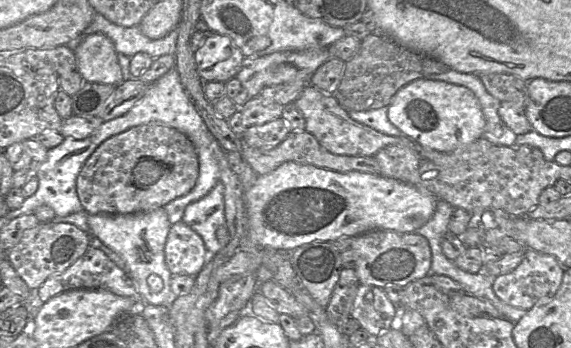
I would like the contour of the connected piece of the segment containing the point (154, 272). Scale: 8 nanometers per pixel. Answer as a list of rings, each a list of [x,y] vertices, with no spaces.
[[[164,207],[135,214],[87,214],[87,223],[91,236],[98,238],[124,259],[128,267],[128,276],[144,304],[170,308],[176,296],[171,291],[172,274],[166,266],[164,256],[171,226]]]

